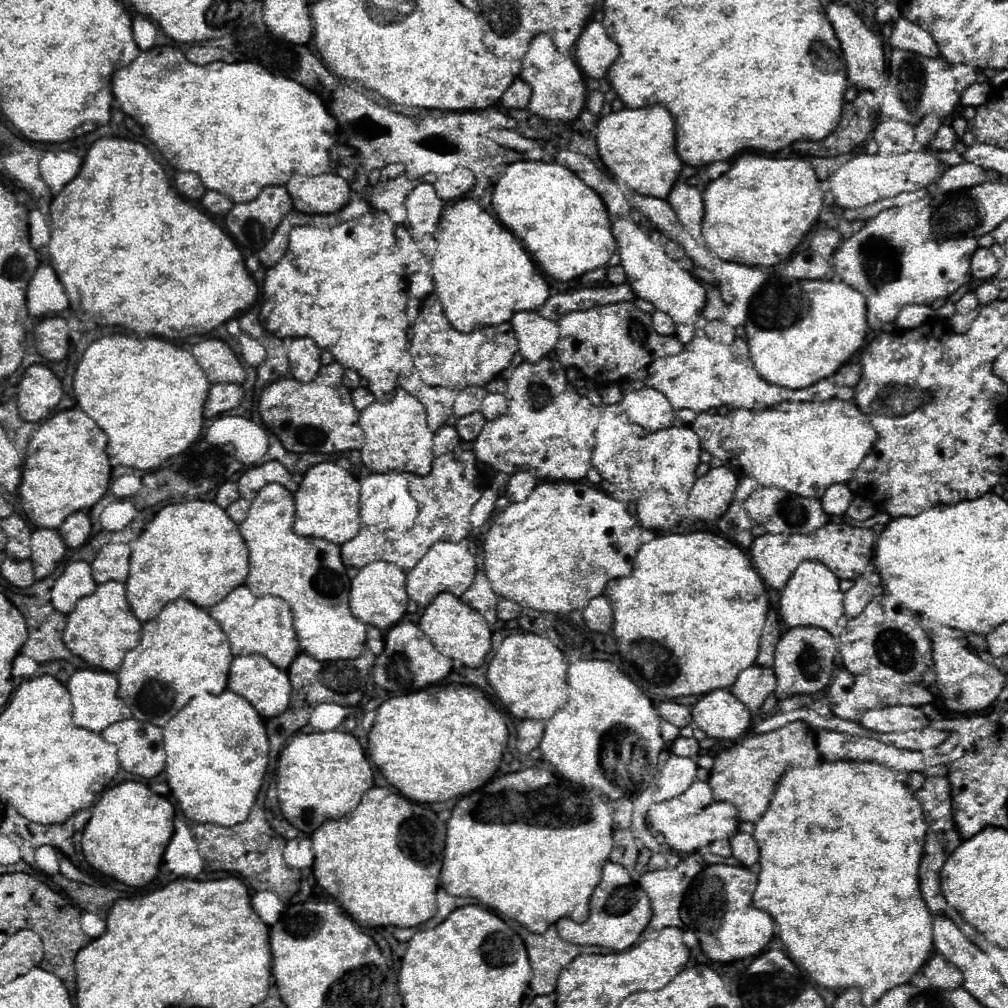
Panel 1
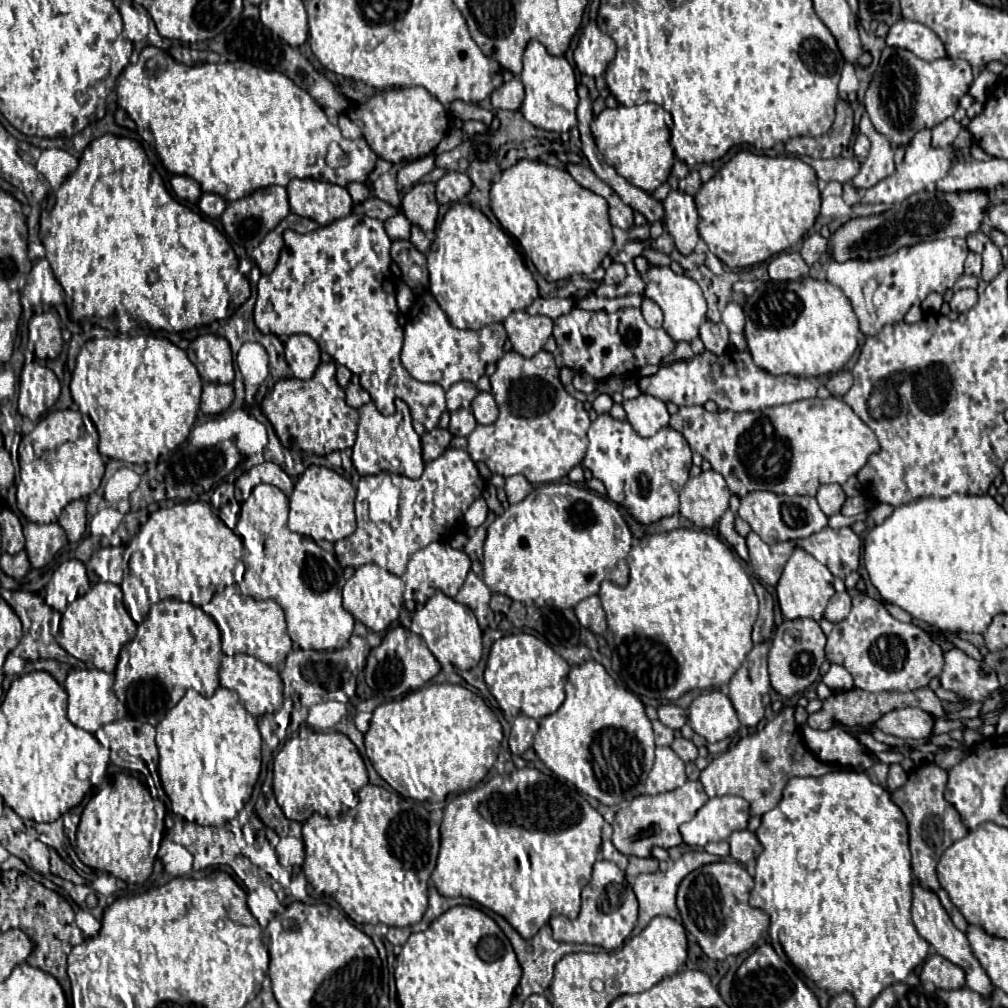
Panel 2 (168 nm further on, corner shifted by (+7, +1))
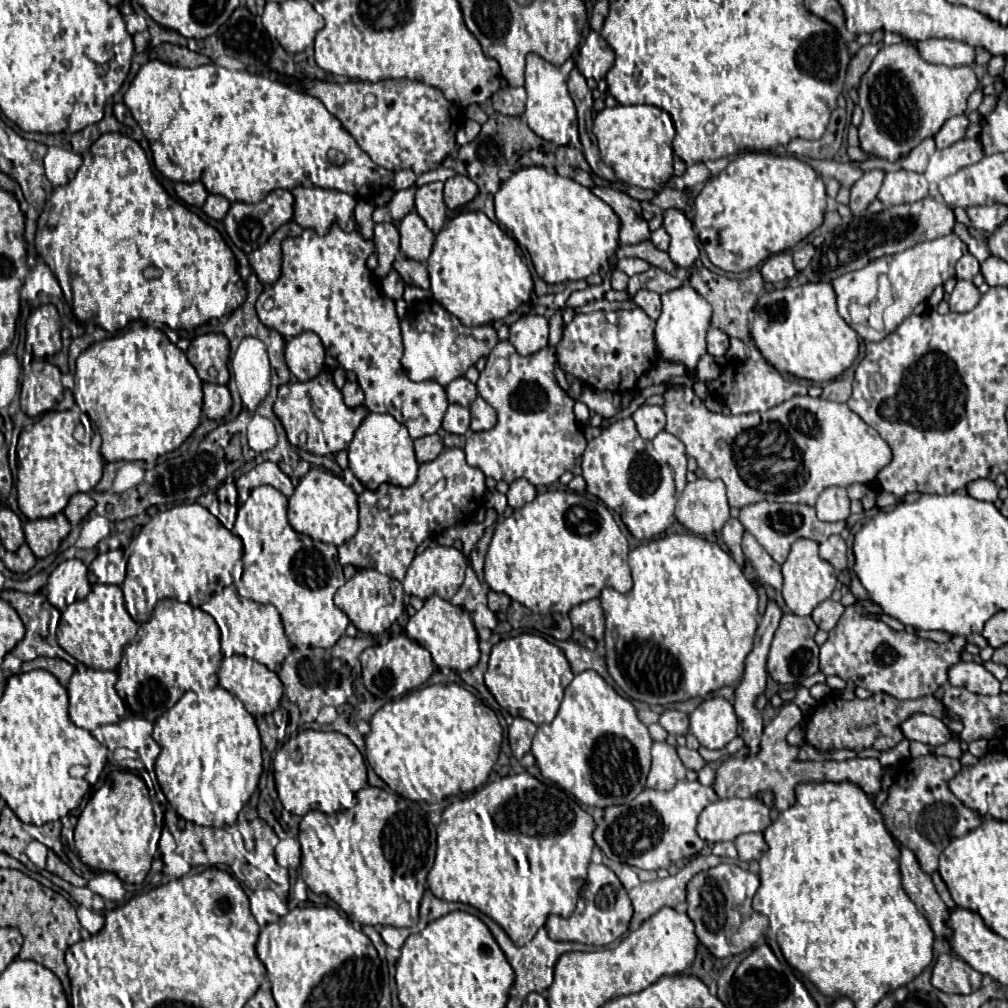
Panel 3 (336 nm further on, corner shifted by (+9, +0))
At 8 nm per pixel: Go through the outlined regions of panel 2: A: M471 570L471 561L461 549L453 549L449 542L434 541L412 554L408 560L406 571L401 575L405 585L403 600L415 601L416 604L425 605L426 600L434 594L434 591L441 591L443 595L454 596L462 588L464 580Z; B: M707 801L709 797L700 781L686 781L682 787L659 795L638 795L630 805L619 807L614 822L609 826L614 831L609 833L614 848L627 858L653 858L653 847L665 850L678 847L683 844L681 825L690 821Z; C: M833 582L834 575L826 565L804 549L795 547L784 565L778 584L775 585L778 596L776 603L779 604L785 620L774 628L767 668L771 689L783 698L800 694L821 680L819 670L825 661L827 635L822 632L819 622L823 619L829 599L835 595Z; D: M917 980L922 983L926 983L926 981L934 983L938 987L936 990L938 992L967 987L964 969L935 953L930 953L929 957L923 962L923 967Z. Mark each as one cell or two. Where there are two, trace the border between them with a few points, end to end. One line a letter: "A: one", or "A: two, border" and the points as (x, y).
A: one
B: one
C: two, border (785, 619), (808, 617), (818, 622)
D: one

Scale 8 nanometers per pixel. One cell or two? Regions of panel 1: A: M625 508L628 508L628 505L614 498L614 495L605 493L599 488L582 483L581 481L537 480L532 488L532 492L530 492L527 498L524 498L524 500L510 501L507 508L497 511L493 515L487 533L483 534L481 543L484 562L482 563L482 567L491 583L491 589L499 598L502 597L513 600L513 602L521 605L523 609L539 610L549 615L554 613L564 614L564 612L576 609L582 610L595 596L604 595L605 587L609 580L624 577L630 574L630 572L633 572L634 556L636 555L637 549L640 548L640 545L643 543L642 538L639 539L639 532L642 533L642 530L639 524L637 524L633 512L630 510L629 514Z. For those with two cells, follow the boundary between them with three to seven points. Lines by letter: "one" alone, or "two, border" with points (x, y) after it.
A: one

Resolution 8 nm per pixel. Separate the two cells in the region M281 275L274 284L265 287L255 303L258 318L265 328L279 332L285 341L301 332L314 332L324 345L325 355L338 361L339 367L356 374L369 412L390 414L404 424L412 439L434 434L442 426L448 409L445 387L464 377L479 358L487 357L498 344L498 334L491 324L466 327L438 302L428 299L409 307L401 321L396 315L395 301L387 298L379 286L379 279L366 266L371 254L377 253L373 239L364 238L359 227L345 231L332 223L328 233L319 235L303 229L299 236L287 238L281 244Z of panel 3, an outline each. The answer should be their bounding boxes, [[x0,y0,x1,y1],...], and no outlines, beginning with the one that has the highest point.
[[255,223,449,439],[400,299,499,387]]

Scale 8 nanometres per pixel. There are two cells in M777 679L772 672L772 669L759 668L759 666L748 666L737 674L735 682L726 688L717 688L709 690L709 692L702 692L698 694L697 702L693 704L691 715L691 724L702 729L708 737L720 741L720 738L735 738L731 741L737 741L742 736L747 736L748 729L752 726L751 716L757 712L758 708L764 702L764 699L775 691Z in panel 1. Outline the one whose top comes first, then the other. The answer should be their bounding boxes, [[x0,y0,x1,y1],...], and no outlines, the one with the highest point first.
[[726,666,777,712],[691,688,754,741]]

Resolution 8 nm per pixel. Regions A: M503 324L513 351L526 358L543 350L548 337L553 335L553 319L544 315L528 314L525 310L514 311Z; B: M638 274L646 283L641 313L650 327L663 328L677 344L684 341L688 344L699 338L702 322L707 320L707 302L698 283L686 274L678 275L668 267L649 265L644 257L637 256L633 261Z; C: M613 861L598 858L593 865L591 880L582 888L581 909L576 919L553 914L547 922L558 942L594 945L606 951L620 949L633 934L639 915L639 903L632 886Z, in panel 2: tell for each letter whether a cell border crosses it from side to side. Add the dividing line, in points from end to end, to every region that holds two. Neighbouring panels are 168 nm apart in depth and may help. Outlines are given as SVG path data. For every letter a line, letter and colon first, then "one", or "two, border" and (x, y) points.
A: one
B: two, border (644, 296), (651, 298), (658, 305), (662, 312), (663, 327)
C: one

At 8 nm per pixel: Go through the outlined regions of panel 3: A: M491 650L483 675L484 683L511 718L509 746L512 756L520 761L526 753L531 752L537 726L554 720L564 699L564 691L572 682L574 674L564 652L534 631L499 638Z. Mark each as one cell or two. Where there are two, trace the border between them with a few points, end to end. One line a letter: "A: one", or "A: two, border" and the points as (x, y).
A: two, border (511, 718), (517, 715), (525, 717), (536, 727)

